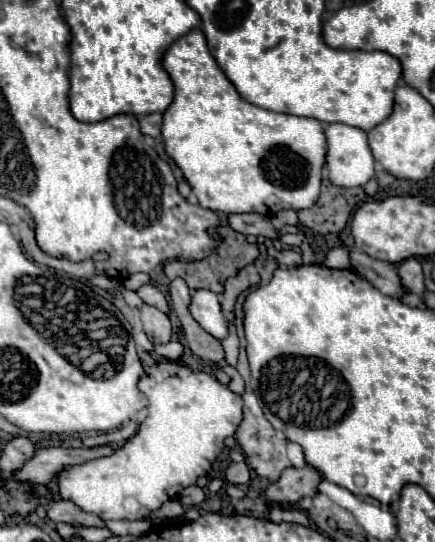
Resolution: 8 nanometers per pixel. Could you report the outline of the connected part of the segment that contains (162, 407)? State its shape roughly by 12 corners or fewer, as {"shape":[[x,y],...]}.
{"shape":[[184,362],[144,364],[148,416],[62,500],[138,520],[196,484],[242,396]]}

